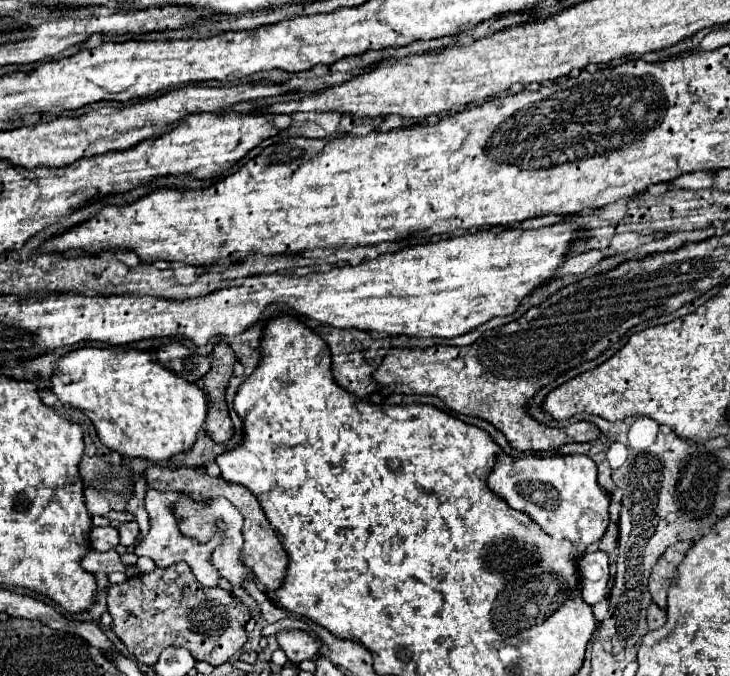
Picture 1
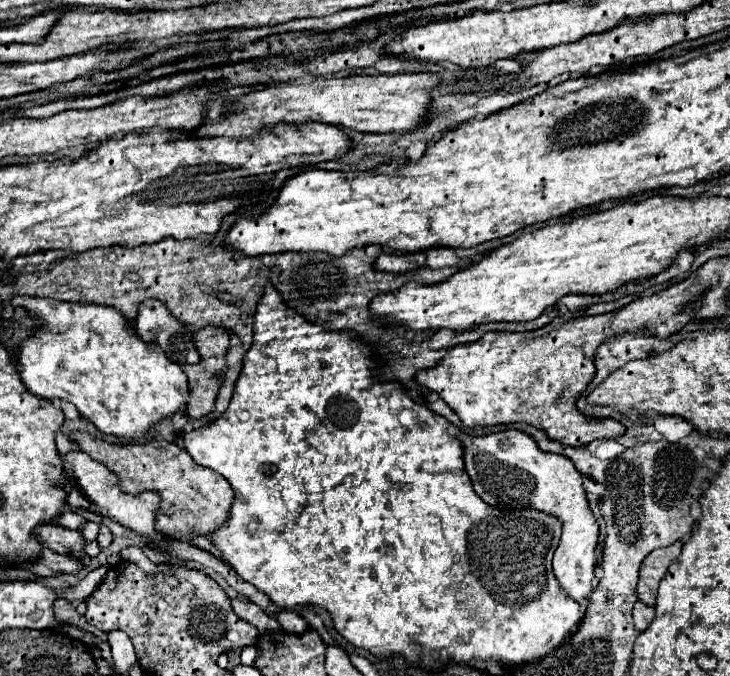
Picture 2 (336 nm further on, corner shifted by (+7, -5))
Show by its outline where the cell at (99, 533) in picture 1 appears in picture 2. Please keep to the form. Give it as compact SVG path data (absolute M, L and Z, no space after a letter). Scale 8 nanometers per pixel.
M38 525L34 529L34 537L48 549L52 549L54 553L62 553L62 555L80 555L84 553L84 537L80 531L72 531L72 529L64 529L58 525Z

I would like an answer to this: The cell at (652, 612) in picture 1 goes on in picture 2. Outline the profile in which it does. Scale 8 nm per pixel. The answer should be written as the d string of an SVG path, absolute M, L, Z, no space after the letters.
M638 601L636 605L634 605L634 625L636 625L636 629L638 631L644 631L650 623L652 623L652 619L654 619L654 607L648 607L648 605L644 605L642 601Z

